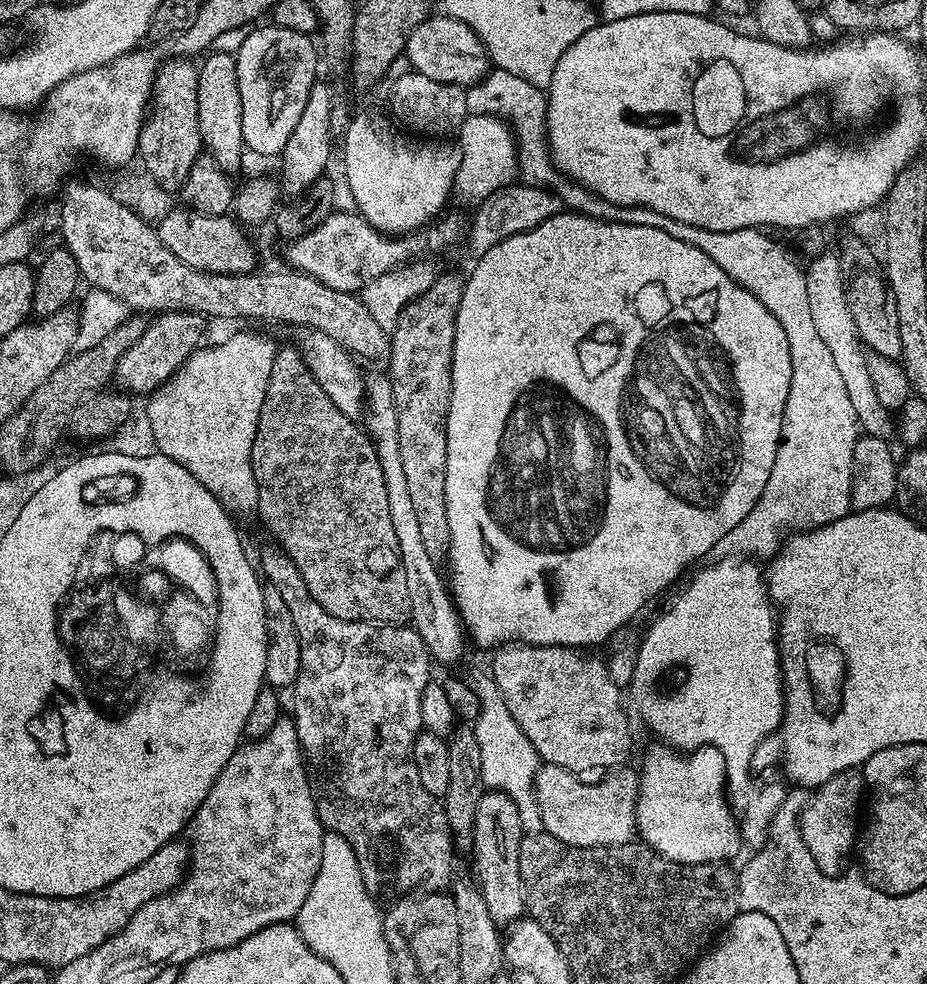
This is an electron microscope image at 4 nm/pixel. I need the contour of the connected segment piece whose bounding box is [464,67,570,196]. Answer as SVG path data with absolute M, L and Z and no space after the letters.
M493 67L477 84L467 85L464 93L466 106L471 115L499 116L510 121L511 127L518 135L516 139L517 149L520 149L516 154L518 176L527 187L546 190L555 196L560 196L562 190L566 186L569 187L568 178L553 164L546 147L546 129L542 119L546 111L546 96L541 88L526 82L526 78L518 78L518 74L510 74L510 70Z

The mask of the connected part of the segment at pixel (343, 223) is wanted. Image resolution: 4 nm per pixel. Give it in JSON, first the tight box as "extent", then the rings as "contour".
{"extent":[284,210,428,294],"contour":[[[334,210],[310,234],[302,234],[297,240],[287,241],[284,256],[288,259],[287,267],[297,272],[304,272],[314,277],[318,282],[330,286],[334,290],[342,290],[353,294],[359,293],[374,278],[386,274],[390,270],[415,261],[428,248],[428,240],[424,234],[389,234],[380,232],[377,228],[355,210],[340,212]]]}

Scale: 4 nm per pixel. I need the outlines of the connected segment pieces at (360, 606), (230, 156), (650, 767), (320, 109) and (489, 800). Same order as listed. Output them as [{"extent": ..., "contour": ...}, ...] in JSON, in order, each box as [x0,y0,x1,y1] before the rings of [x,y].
[{"extent":[252,347,411,626],"contour":[[[281,347],[274,358],[274,366],[270,366],[270,382],[266,386],[266,398],[262,402],[262,414],[258,418],[258,426],[254,434],[252,447],[252,469],[254,482],[258,482],[258,502],[255,515],[260,515],[264,528],[269,532],[271,539],[291,558],[298,574],[302,574],[302,582],[306,582],[306,590],[334,618],[343,620],[365,620],[367,624],[394,624],[404,626],[411,621],[410,594],[406,591],[406,570],[402,568],[402,558],[398,548],[398,534],[394,534],[394,522],[390,522],[390,502],[386,494],[386,482],[382,478],[382,466],[376,457],[376,448],[366,435],[365,429],[356,425],[353,417],[342,414],[330,398],[326,398],[326,390],[318,386],[314,374],[306,366],[300,356],[299,347]]]},{"extent":[198,50,246,174],"contour":[[[212,50],[198,64],[198,130],[207,155],[220,169],[236,174],[246,157],[242,138],[242,94],[238,90],[236,58],[231,51]]]},{"extent":[636,746,742,864],"contour":[[[656,746],[660,748],[652,748],[648,752],[648,757],[644,760],[644,769],[639,769],[640,790],[636,793],[636,831],[639,839],[647,844],[649,848],[653,848],[660,856],[665,856],[668,860],[673,860],[679,864],[719,864],[721,862],[731,861],[731,856],[735,854],[739,848],[742,848],[740,839],[740,830],[738,821],[730,807],[730,801],[726,795],[726,777],[724,775],[724,759],[722,754],[716,748],[702,747],[696,751],[687,754],[681,754],[679,751],[673,750],[667,746]]]},{"extent":[278,82,334,197],"contour":[[[323,82],[310,86],[310,98],[306,98],[306,106],[298,118],[290,138],[286,142],[282,155],[279,157],[280,176],[278,183],[280,191],[285,197],[301,196],[315,180],[321,179],[328,168],[328,159],[332,156],[332,105],[334,97]]]},{"extent":[470,791,526,926],"contour":[[[485,791],[483,798],[478,802],[478,810],[474,818],[470,855],[476,859],[477,874],[475,875],[486,898],[490,918],[497,926],[511,926],[526,912],[524,883],[520,873],[521,835],[518,808],[514,806],[508,793]]]}]

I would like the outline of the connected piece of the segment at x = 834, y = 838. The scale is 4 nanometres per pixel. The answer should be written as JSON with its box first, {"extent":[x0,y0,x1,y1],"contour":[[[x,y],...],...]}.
{"extent":[800,771,865,876],"contour":[[[859,771],[840,772],[830,778],[821,788],[811,793],[808,805],[800,813],[800,837],[810,850],[810,858],[818,862],[827,876],[835,876],[841,871],[844,859],[853,855],[858,840],[856,815],[860,812],[860,795],[865,795],[864,778]]]}

